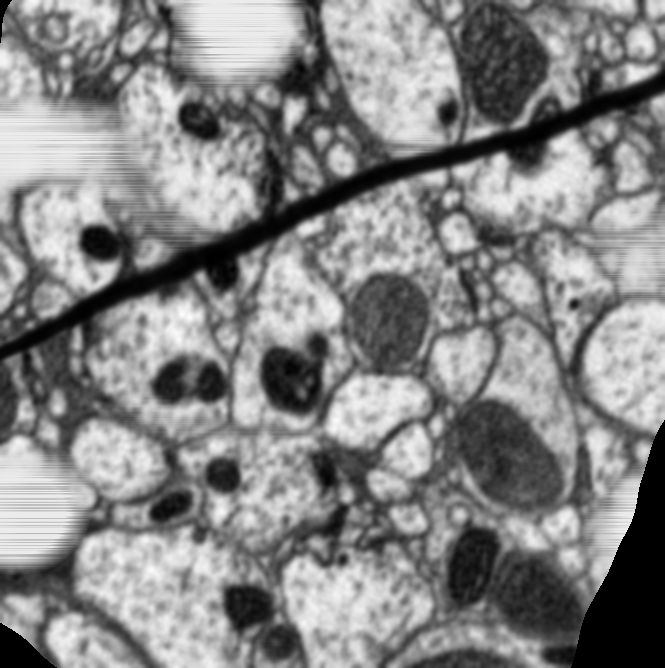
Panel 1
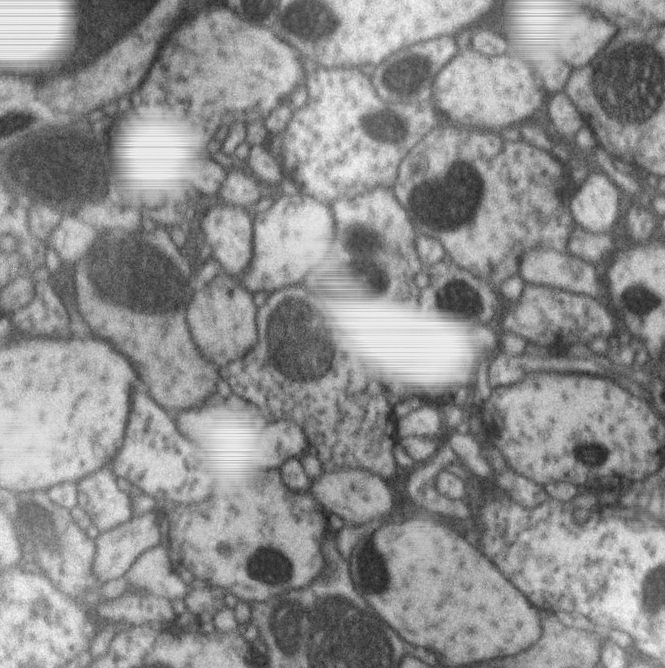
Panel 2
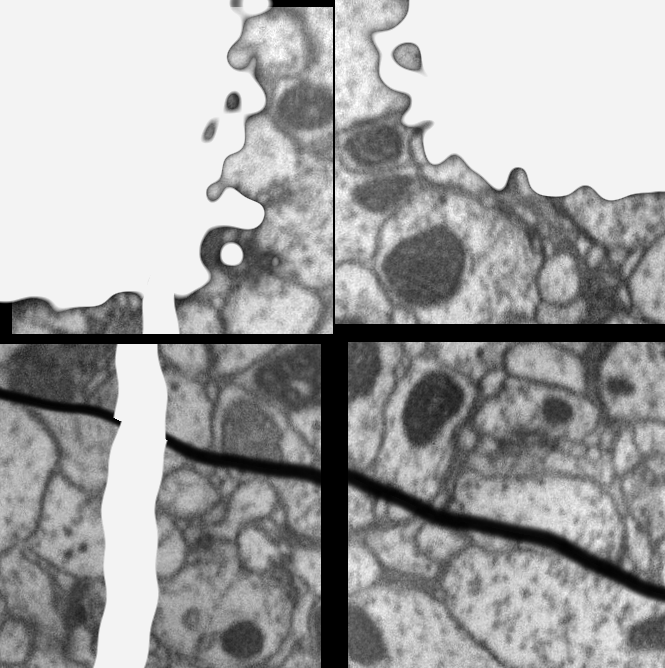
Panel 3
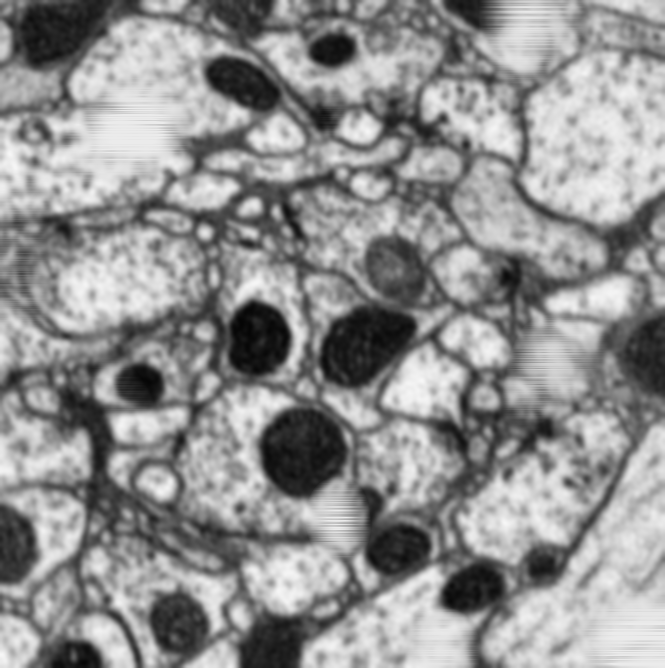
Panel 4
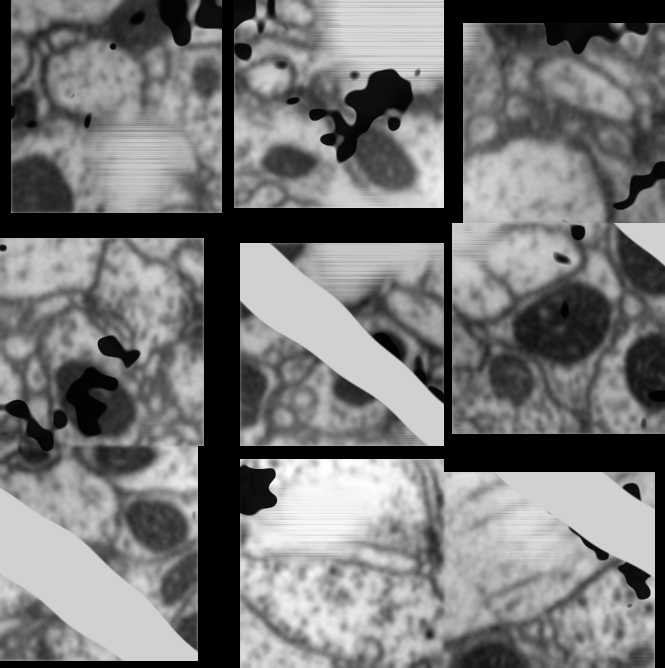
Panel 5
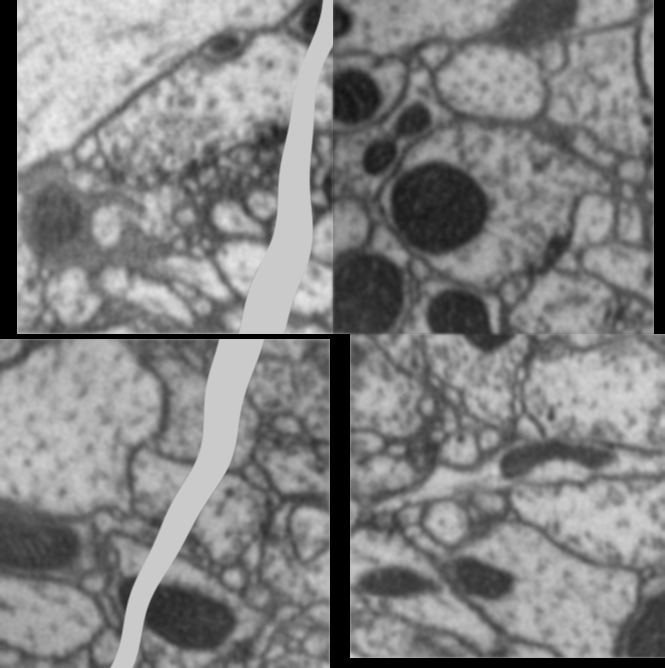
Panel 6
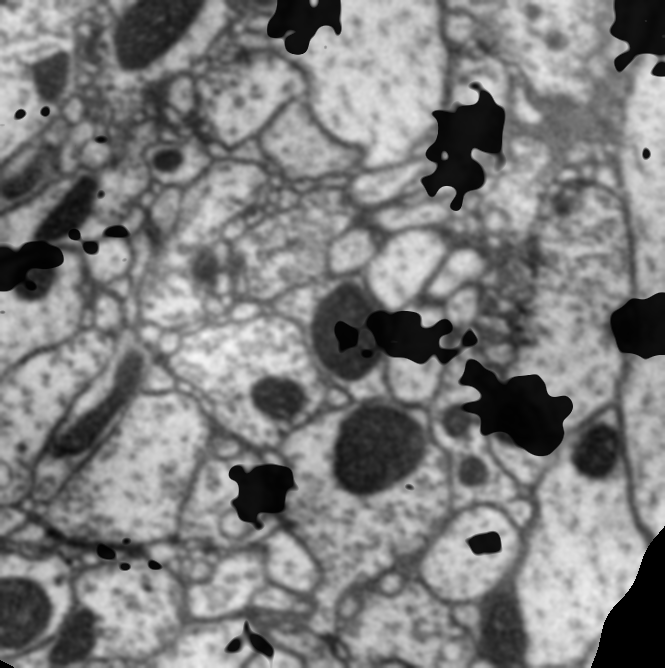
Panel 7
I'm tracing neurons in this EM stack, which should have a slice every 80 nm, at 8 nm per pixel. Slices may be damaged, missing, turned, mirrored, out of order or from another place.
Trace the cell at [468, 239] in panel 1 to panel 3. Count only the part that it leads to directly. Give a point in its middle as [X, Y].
[253, 501]

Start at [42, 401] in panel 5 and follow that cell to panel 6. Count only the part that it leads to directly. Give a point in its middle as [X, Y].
[109, 650]

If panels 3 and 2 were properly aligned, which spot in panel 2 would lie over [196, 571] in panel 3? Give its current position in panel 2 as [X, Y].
[235, 503]

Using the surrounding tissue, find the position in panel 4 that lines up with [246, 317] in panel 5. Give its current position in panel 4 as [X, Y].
[264, 416]

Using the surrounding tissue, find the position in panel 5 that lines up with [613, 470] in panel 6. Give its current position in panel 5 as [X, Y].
[347, 561]

